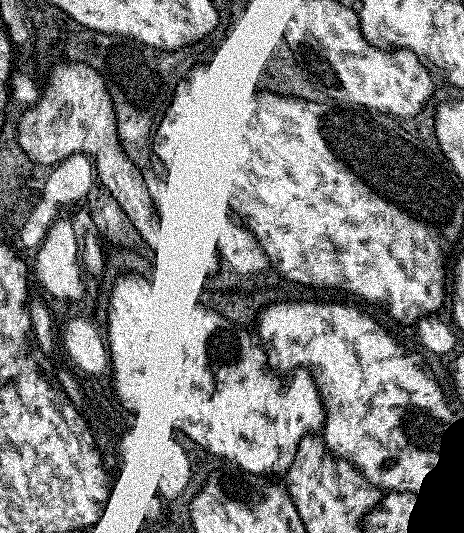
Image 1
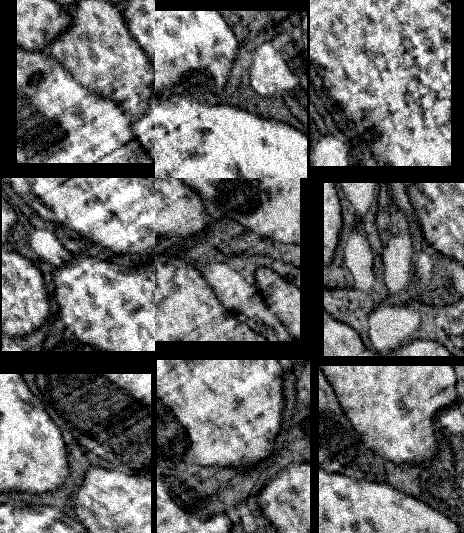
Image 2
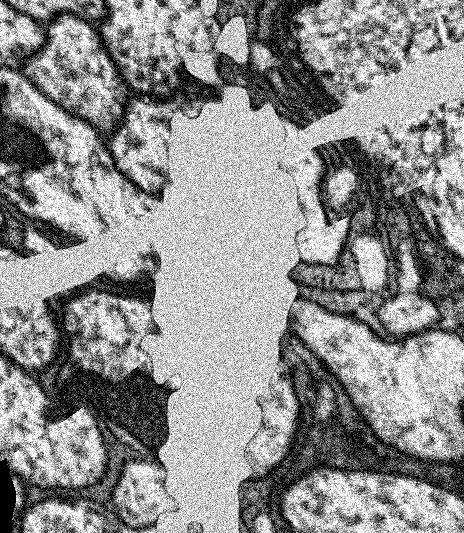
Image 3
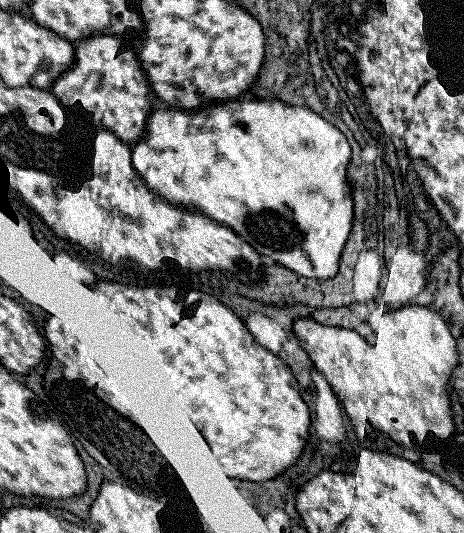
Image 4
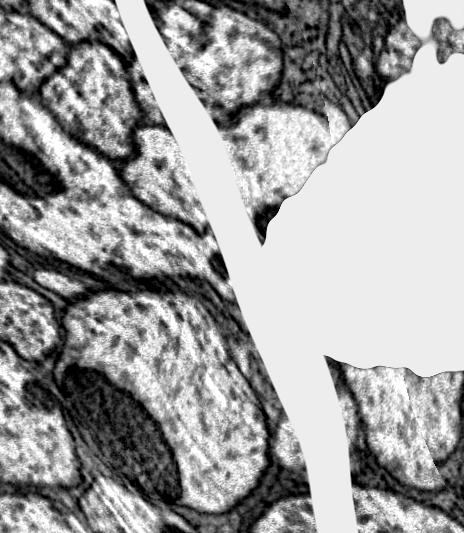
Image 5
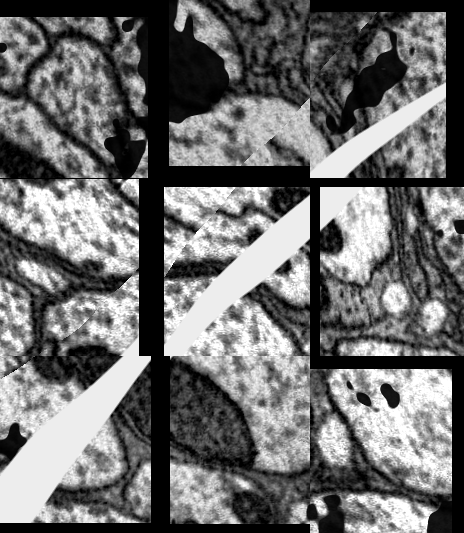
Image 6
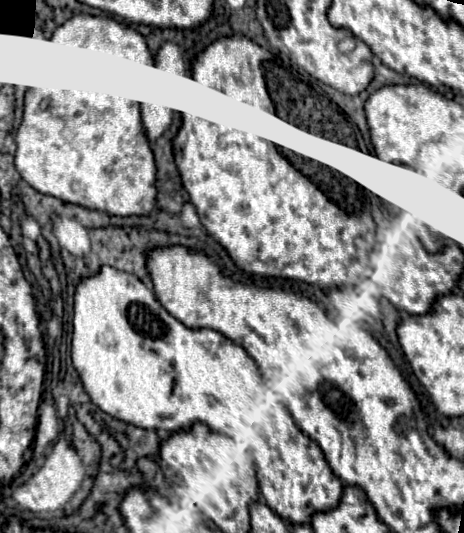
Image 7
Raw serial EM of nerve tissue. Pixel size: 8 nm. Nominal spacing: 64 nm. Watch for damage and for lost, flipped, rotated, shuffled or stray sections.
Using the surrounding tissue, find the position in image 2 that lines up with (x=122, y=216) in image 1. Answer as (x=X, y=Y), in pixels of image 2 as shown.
(x=295, y=279)

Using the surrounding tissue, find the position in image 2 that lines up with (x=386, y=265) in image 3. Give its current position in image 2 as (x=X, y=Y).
(x=382, y=270)

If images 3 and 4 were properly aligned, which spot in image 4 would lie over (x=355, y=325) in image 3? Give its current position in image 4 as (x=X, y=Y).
(x=344, y=335)

